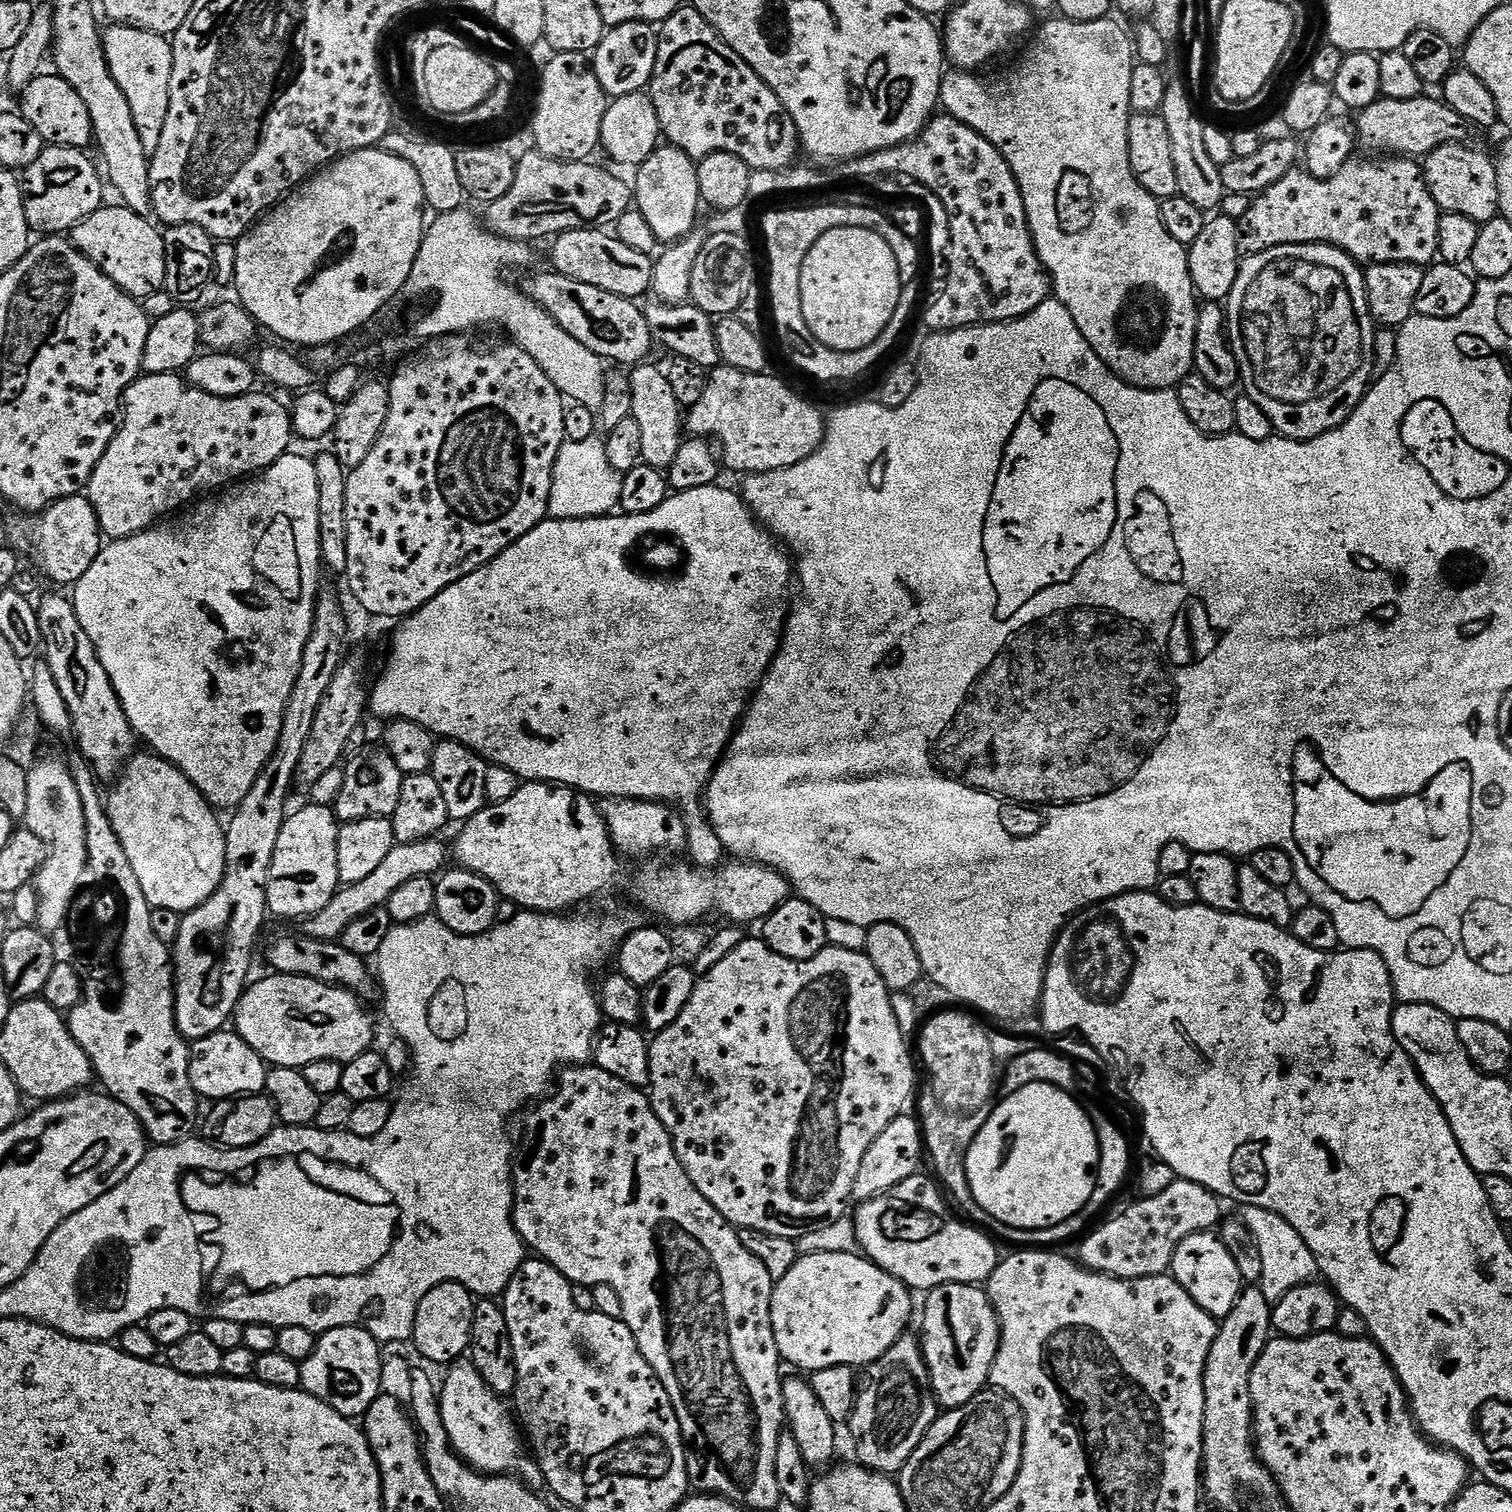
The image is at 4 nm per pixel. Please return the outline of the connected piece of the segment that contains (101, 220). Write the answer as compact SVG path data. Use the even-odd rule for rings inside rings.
M105 206L90 214L81 224L77 224L70 233L70 239L83 256L90 258L90 262L94 262L94 266L98 266L102 274L106 274L106 278L110 278L129 296L135 296L142 302L147 296L153 296L163 289L166 282L164 232L148 216L140 216L125 206Z

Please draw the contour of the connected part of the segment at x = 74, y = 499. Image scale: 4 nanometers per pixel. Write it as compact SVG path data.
M87 495L71 496L51 504L35 517L32 524L32 548L44 567L44 572L56 584L74 586L94 566L102 547L98 514Z

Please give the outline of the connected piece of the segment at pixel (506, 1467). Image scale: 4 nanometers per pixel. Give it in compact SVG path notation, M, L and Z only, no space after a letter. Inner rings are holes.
M461 1358L455 1361L447 1369L447 1372L448 1377L445 1378L444 1384L442 1380L442 1383L439 1385L438 1395L440 1398L442 1422L444 1423L448 1440L452 1443L452 1451L458 1453L461 1460L465 1464L472 1465L477 1472L483 1472L485 1474L516 1474L516 1471L520 1471L518 1476L523 1483L527 1484L533 1490L539 1489L544 1484L544 1475L535 1459L528 1458L528 1460L524 1460L524 1448L526 1452L526 1444L522 1439L522 1432L518 1427L517 1417L509 1405L507 1408L500 1401L503 1400L501 1393L495 1392L484 1381L482 1374L478 1371L476 1365L472 1363L471 1359Z

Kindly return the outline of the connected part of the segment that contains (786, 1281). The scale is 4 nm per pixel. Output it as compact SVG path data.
M839 1252L838 1254L810 1254L809 1256L801 1255L799 1260L794 1262L794 1266L790 1266L790 1274L786 1274L786 1278L775 1281L772 1290L772 1325L774 1326L774 1336L776 1345L780 1351L781 1357L785 1361L788 1360L796 1368L801 1368L804 1374L821 1372L827 1368L834 1366L846 1366L852 1368L856 1364L875 1365L877 1360L883 1358L886 1350L890 1350L899 1342L901 1336L905 1335L908 1319L912 1316L912 1296L913 1293L898 1278L894 1278L886 1270L882 1270L871 1260L856 1252Z

